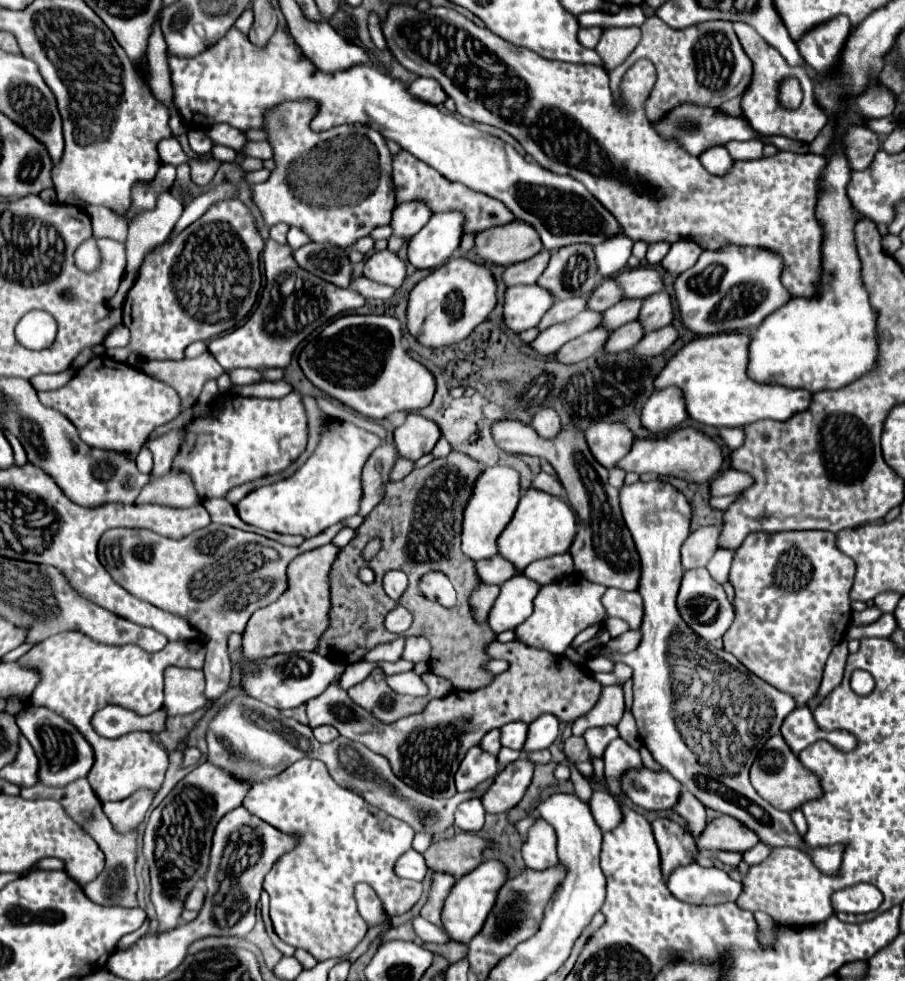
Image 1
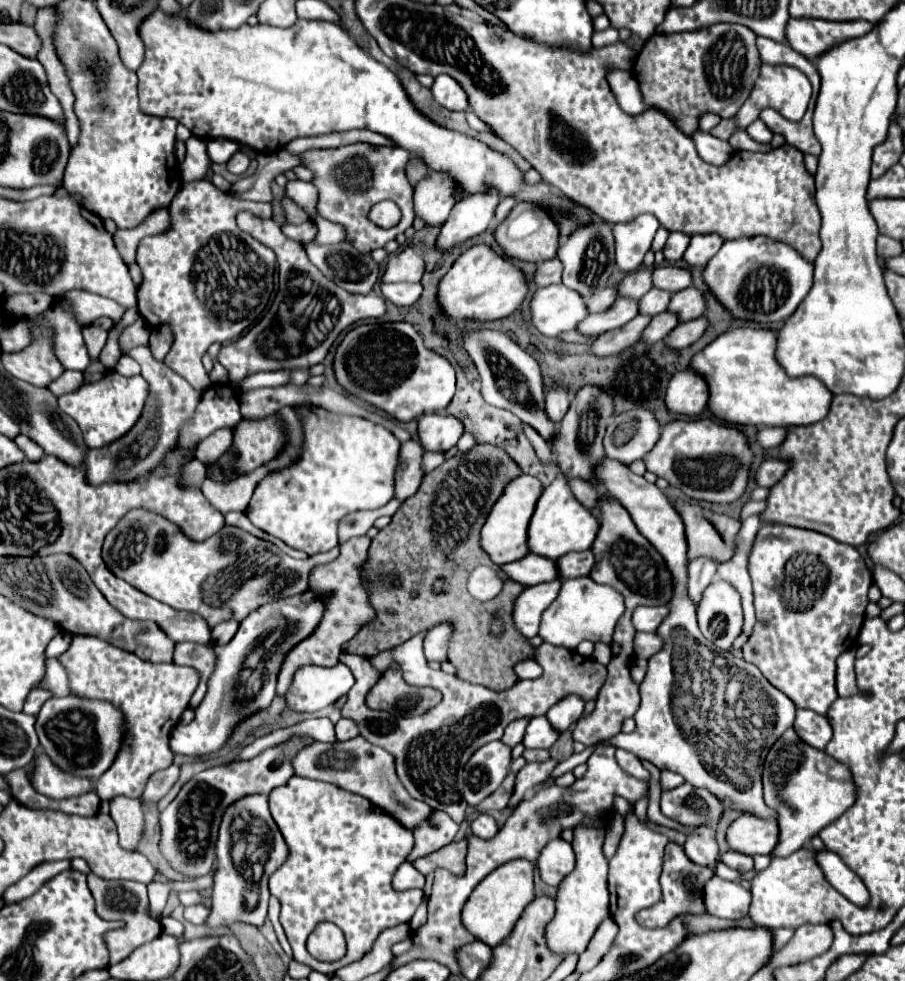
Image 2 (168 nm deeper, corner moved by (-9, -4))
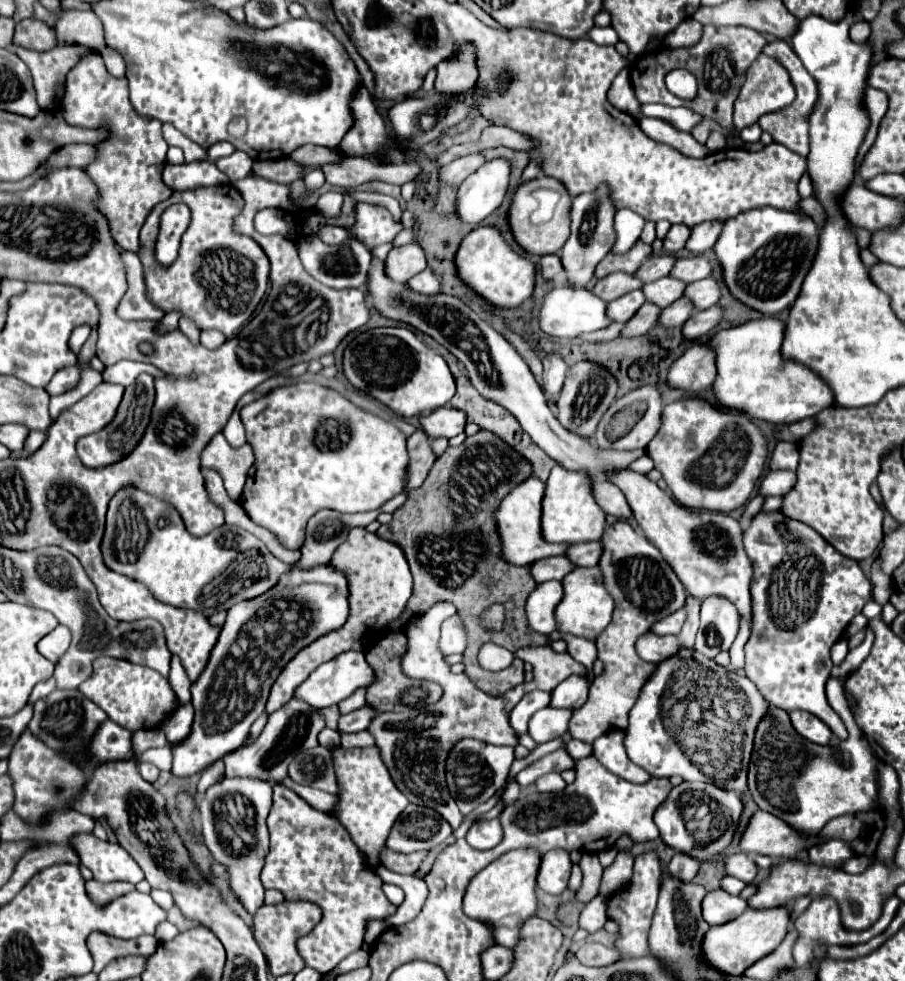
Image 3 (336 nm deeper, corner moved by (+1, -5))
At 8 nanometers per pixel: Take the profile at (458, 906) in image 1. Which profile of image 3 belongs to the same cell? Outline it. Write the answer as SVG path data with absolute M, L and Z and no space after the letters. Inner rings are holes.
M514 849L504 853L500 859L492 861L492 865L484 867L470 881L464 895L462 911L472 919L482 921L490 929L496 945L512 949L518 943L518 931L522 927L522 921L536 913L534 889L536 889L538 863L540 863L540 853L536 853L534 849Z

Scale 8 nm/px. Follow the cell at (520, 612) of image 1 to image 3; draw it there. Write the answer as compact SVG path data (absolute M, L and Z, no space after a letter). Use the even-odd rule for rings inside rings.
M546 581L540 583L530 597L526 599L526 619L530 629L536 633L552 633L556 629L554 621L554 607L562 599L562 583L560 581Z

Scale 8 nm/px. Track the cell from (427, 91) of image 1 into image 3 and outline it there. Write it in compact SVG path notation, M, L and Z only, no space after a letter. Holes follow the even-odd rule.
M462 45L452 61L442 61L438 65L438 75L434 83L436 93L444 95L468 95L476 85L476 65L474 65L474 47Z

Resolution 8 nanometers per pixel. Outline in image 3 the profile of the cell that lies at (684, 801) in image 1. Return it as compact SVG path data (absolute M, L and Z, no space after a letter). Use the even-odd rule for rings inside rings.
M676 853L668 865L668 873L682 881L692 881L698 869L700 869L700 861L686 853Z

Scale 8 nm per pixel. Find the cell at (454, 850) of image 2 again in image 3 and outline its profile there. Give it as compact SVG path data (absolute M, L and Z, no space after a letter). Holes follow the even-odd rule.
M384 847L382 853L380 853L380 861L388 869L392 869L394 873L416 873L426 855L428 855L428 851L418 851L418 853L402 855L402 853L394 853L394 851Z

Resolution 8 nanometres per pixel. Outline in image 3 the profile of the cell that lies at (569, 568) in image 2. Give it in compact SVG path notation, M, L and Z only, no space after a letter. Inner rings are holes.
M590 541L590 543L578 543L578 545L570 545L566 549L566 557L570 557L570 561L576 567L594 567L600 559L602 547L600 541Z

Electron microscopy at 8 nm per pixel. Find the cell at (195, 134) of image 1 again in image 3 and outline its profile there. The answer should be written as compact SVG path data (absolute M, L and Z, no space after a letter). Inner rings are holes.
M214 143L206 153L208 153L208 159L210 161L216 161L220 157L232 155L234 153L234 145L230 145L230 143Z

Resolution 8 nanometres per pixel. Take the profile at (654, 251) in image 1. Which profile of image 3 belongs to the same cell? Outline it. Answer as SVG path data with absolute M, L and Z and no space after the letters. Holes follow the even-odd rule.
M672 225L668 235L664 237L664 251L666 253L678 253L684 249L684 243L690 237L690 229L686 225Z

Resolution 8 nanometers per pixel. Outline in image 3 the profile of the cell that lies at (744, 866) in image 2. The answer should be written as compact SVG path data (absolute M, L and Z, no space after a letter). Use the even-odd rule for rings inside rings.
M746 853L726 855L724 857L724 867L726 867L728 875L732 875L736 879L742 879L744 883L752 883L754 877L756 877L756 865L754 865L752 857L746 855Z

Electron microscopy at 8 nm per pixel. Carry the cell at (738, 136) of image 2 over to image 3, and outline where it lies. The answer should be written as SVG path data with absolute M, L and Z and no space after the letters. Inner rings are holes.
M704 25L704 33L700 41L692 47L678 47L678 49L668 49L662 47L654 53L644 53L638 55L636 61L630 65L630 79L632 87L636 91L636 99L640 103L660 103L668 107L688 107L702 117L708 117L716 121L720 127L732 131L732 137L738 137L738 131L734 129L732 121L732 105L740 93L740 87L744 85L744 77L752 61L760 55L766 39L762 33L742 27L742 25L730 25L730 27L714 27L714 25ZM672 69L688 69L696 79L698 79L698 97L694 101L680 99L672 95L666 85L664 85L664 75Z

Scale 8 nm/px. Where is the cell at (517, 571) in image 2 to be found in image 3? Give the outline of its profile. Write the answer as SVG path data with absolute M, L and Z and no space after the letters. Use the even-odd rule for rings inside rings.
M544 557L542 561L534 561L534 565L530 565L530 573L534 577L536 583L544 583L550 579L562 579L564 575L568 575L574 569L574 565L564 557Z

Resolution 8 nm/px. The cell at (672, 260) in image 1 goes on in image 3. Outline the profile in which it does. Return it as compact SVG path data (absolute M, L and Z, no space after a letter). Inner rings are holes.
M702 223L702 225L696 225L692 229L690 239L686 241L686 249L692 255L702 255L704 251L708 251L708 249L714 247L720 231L722 231L720 223Z

